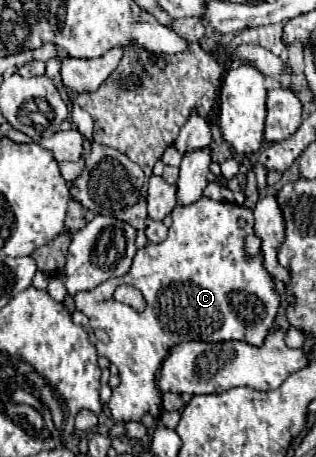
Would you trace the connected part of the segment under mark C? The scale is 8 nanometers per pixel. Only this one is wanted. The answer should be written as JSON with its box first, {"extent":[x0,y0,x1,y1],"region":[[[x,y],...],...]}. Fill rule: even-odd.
{"extent":[75,198,279,420],"region":[[[199,198],[187,206],[175,206],[173,224],[169,228],[169,236],[153,244],[149,242],[145,248],[137,250],[133,258],[131,270],[121,278],[109,278],[93,290],[75,294],[75,306],[89,318],[89,326],[93,330],[91,342],[97,346],[99,354],[111,360],[117,366],[121,384],[113,390],[109,400],[111,416],[119,420],[141,420],[145,414],[159,418],[161,414],[161,392],[155,384],[155,374],[175,344],[201,340],[201,342],[223,342],[223,340],[245,340],[253,346],[261,346],[267,332],[273,328],[273,320],[279,308],[279,294],[275,290],[271,274],[265,270],[263,256],[247,256],[245,252],[245,236],[253,234],[253,212],[245,206],[233,206],[227,202],[215,202],[211,198]],[[129,284],[139,290],[145,298],[145,310],[137,312],[131,306],[113,300],[113,292],[117,286]],[[95,330],[103,330],[109,336],[109,342],[99,346],[95,338]]]}

